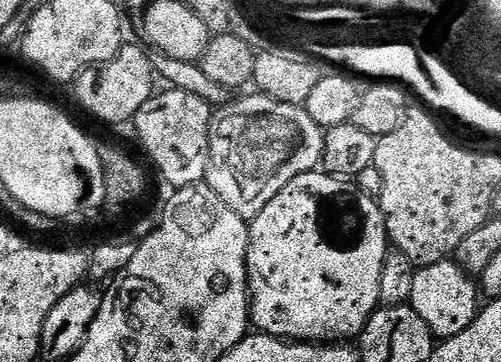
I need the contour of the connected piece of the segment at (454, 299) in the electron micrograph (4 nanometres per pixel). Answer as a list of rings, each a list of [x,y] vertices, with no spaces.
[[[453,258],[441,259],[427,267],[415,270],[416,281],[412,284],[409,306],[424,317],[435,340],[451,339],[456,333],[464,333],[480,310],[480,287],[475,276],[466,271]]]

